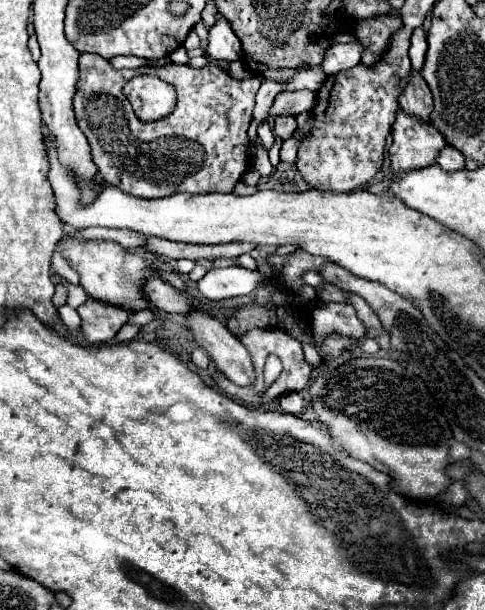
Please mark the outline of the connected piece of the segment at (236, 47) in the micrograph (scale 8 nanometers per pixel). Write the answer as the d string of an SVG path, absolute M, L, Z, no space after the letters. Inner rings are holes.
M217 17L217 23L209 29L209 59L213 63L219 61L235 61L241 59L243 49L239 37L233 33L229 23L223 17Z

